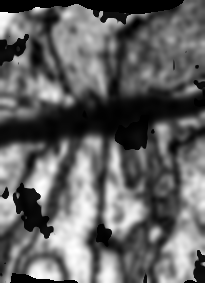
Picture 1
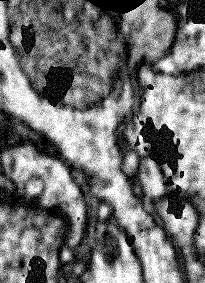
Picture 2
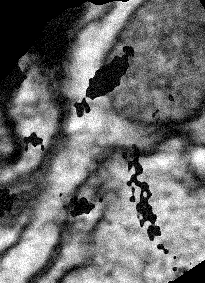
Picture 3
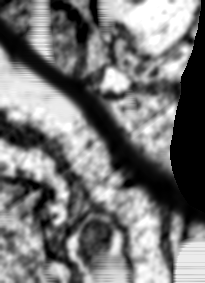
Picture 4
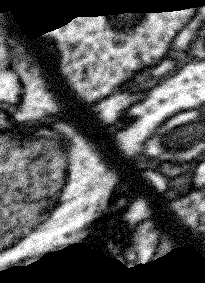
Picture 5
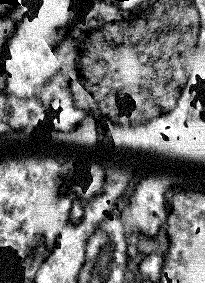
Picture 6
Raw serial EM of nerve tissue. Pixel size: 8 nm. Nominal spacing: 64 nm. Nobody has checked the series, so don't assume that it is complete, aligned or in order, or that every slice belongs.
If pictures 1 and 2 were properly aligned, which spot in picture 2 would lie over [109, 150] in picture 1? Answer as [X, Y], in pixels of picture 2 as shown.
[125, 227]

